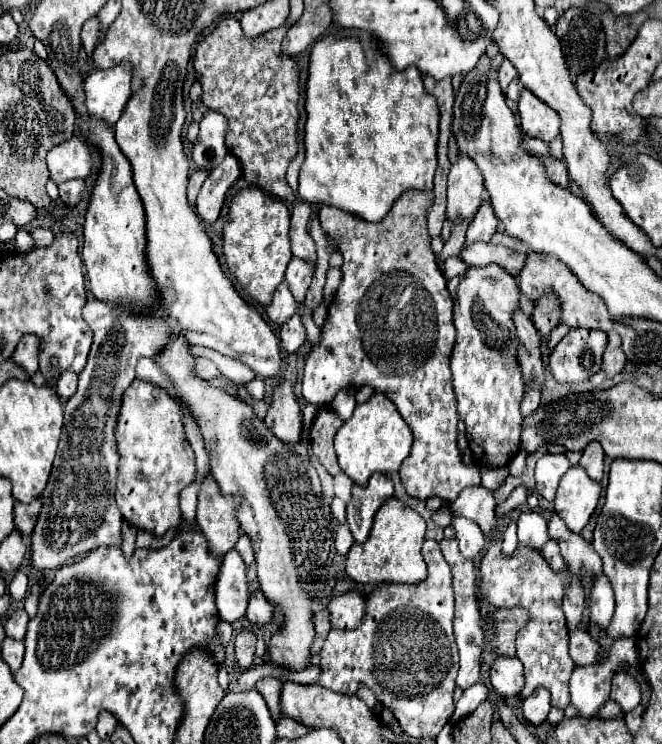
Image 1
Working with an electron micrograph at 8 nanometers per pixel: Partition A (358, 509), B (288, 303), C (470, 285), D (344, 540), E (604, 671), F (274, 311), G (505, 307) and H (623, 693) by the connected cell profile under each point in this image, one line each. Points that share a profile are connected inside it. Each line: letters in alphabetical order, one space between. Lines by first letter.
A
B F
C G
D
E
H

